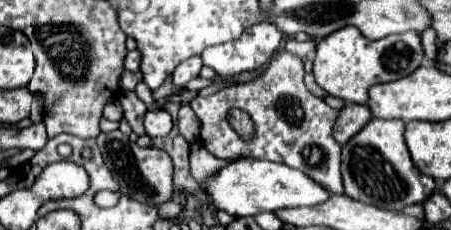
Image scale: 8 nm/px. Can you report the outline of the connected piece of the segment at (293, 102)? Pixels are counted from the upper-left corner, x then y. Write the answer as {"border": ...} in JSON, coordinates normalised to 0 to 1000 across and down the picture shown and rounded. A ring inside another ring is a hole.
{"border":[[[621,222],[603,248],[594,300],[559,361],[528,361],[497,378],[461,422],[435,413],[421,448],[435,509],[448,535],[443,622],[483,691],[590,691],[630,709],[661,743],[674,743],[687,778],[710,796],[736,848],[758,848],[754,761],[754,630],[736,596],[736,543],[749,483],[727,465],[718,430],[696,422],[674,370],[670,257],[639,222]],[[510,474],[545,483],[563,526],[559,604],[537,604],[506,535]]]}

